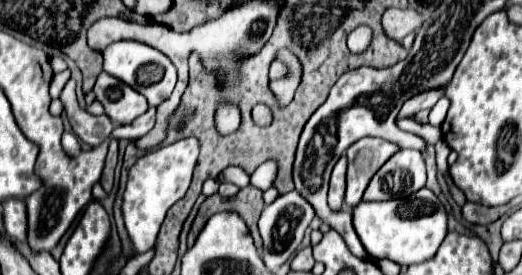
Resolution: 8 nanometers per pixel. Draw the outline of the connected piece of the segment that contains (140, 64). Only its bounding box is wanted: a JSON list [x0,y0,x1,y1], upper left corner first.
[102,41,176,107]

